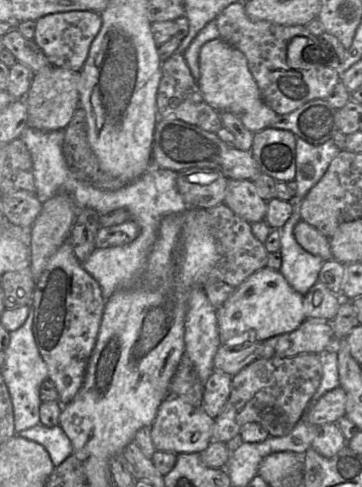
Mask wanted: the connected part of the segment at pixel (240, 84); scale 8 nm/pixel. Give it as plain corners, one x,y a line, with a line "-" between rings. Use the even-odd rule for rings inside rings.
221,38
203,45
199,56
200,79
197,82
205,102
219,113
230,113
252,133
260,132
276,120
277,114
262,100
246,57

